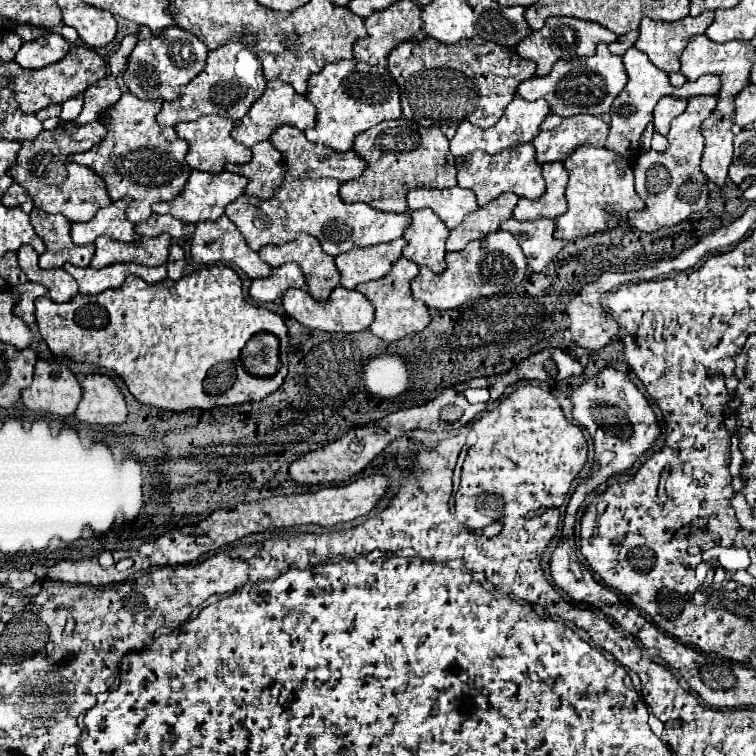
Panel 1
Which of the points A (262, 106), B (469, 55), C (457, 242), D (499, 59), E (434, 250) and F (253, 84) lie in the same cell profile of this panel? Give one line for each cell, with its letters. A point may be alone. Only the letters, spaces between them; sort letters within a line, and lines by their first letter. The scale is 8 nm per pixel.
A
B D
C
E
F

